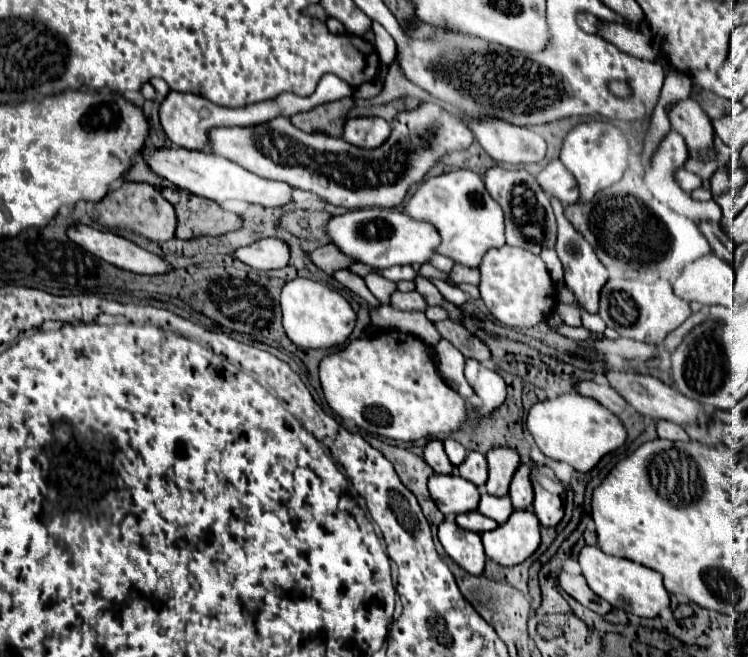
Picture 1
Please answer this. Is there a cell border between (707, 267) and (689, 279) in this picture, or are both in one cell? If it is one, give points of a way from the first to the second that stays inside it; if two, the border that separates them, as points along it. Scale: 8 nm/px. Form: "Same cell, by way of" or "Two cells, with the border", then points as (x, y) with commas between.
Same cell, by way of (698, 276)

